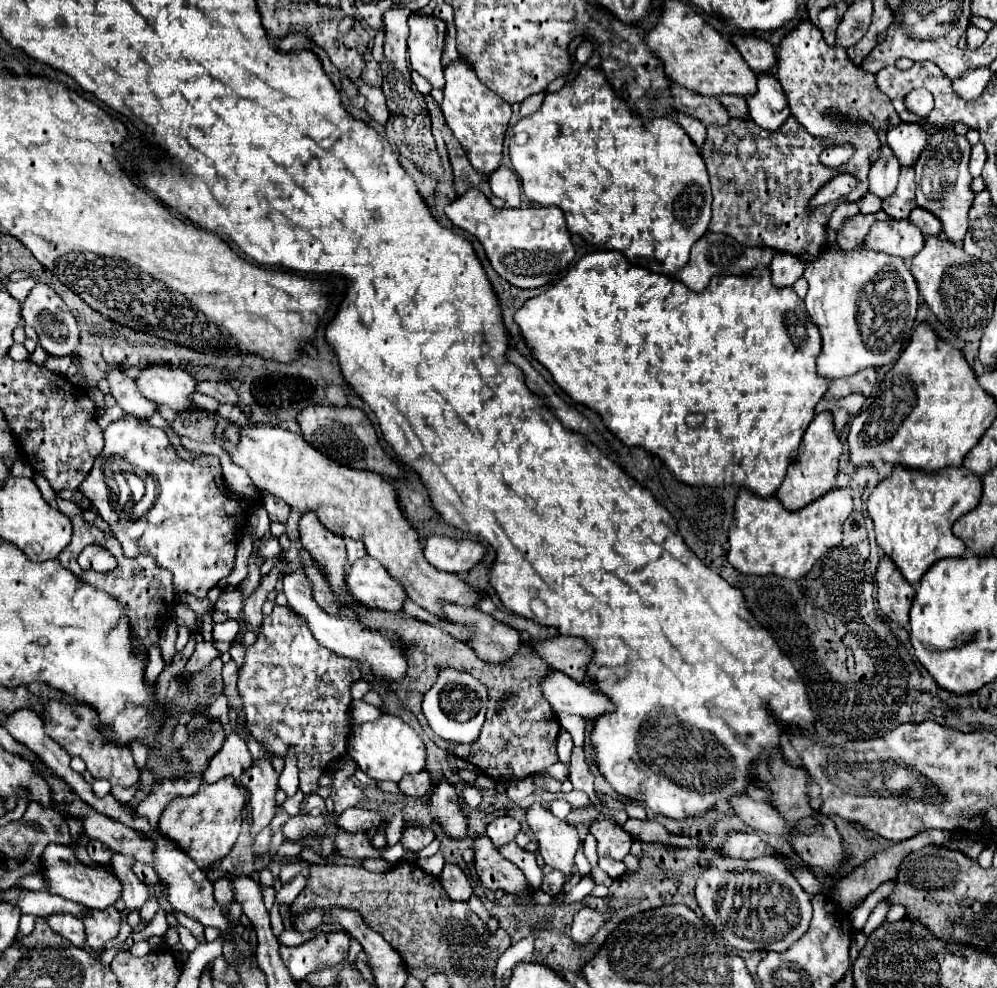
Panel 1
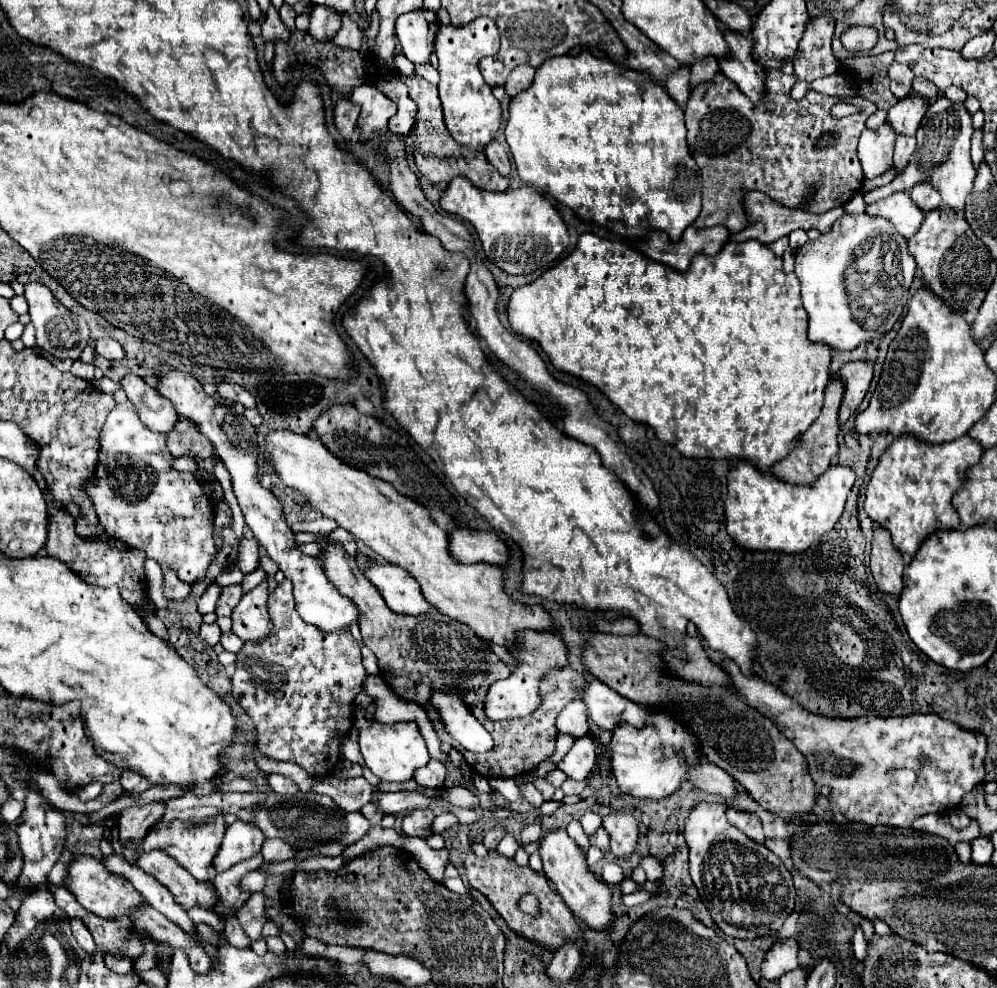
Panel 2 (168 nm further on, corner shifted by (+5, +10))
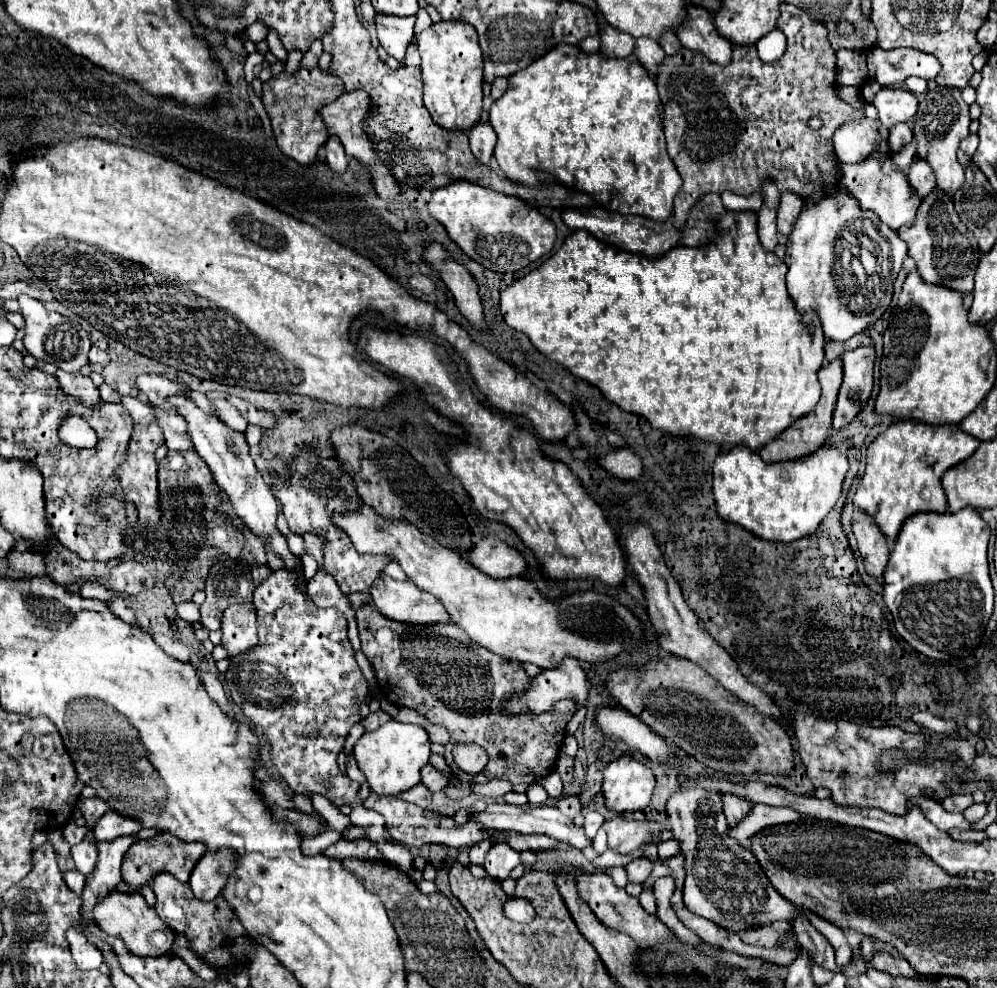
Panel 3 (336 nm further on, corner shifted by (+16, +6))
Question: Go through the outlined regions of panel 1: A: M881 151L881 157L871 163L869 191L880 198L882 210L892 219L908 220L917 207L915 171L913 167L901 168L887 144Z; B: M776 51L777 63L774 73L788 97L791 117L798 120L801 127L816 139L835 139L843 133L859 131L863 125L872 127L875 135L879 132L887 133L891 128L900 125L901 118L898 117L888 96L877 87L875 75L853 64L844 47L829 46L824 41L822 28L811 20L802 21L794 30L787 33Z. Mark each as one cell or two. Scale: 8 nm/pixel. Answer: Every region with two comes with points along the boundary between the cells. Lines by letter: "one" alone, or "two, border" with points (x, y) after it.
A: two, border (901, 168), (898, 173), (895, 190), (882, 201)
B: one

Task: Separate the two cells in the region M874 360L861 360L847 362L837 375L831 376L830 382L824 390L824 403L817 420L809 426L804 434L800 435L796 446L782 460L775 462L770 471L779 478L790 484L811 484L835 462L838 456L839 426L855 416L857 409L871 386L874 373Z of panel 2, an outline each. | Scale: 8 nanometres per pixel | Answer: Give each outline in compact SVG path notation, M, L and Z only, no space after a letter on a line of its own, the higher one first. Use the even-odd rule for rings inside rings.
M861 360L847 362L837 376L844 384L844 395L839 409L839 425L855 416L857 409L871 386L874 373L874 360Z
M837 375L831 376L830 382L824 390L824 403L817 420L809 426L804 434L800 435L796 446L782 460L775 462L770 471L779 478L790 484L811 484L835 462L838 456L839 437L839 409L844 395L844 384Z

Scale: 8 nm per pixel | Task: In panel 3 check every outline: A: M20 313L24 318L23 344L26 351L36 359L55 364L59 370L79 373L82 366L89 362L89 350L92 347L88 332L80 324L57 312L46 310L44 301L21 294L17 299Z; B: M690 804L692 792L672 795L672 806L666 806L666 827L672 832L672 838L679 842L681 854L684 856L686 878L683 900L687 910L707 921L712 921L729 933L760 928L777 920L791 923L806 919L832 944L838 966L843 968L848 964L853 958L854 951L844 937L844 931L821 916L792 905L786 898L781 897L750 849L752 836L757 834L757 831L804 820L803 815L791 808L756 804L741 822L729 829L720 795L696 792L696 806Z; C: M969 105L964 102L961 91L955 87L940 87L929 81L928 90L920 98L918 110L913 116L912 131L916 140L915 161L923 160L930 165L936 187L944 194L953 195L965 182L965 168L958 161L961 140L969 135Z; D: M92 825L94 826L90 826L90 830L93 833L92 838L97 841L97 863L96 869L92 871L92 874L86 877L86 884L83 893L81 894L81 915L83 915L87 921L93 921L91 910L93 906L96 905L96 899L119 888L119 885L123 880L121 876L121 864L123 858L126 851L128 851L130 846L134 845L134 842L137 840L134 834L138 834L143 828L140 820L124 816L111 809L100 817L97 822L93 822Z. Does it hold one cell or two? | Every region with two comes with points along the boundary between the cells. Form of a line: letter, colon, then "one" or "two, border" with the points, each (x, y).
A: one
B: two, border (729, 829), (727, 833), (735, 841), (749, 848)
C: one
D: two, border (133, 835), (118, 835), (111, 839), (103, 839), (97, 842)

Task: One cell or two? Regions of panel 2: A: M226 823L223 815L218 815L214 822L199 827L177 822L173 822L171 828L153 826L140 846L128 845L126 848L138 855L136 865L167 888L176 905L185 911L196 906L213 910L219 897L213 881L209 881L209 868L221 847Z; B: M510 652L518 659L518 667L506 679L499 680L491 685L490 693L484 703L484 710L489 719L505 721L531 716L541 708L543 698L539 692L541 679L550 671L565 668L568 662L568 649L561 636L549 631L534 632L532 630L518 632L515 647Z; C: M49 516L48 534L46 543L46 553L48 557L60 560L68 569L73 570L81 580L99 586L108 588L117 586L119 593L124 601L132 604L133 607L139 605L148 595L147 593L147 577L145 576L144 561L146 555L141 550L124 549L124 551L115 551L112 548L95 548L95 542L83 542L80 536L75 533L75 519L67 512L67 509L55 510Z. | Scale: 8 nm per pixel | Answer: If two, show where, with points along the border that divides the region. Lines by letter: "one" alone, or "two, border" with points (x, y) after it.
A: two, border (140, 846), (145, 852), (155, 848), (163, 851), (178, 861), (198, 880), (208, 881)
B: one
C: one

